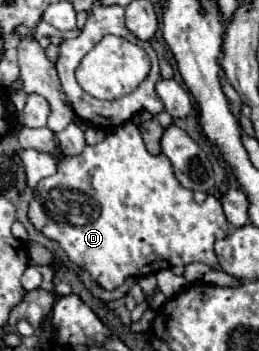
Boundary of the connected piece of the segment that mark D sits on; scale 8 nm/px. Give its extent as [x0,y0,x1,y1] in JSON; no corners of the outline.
[18,122,230,290]

